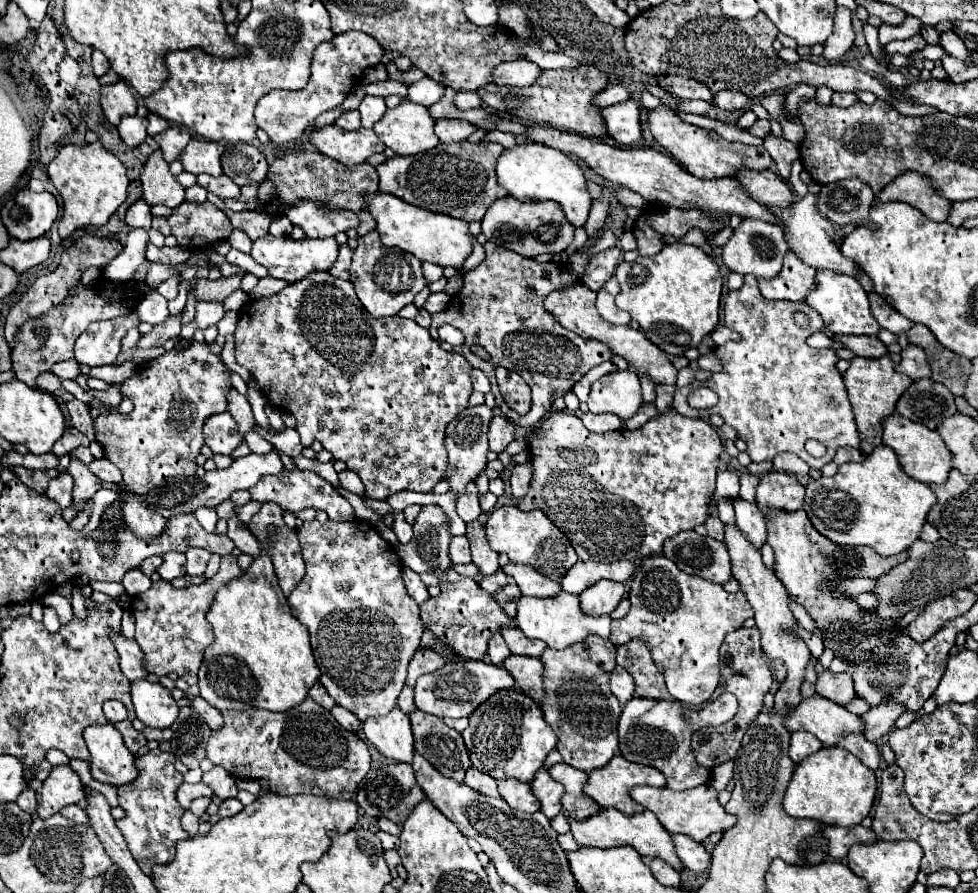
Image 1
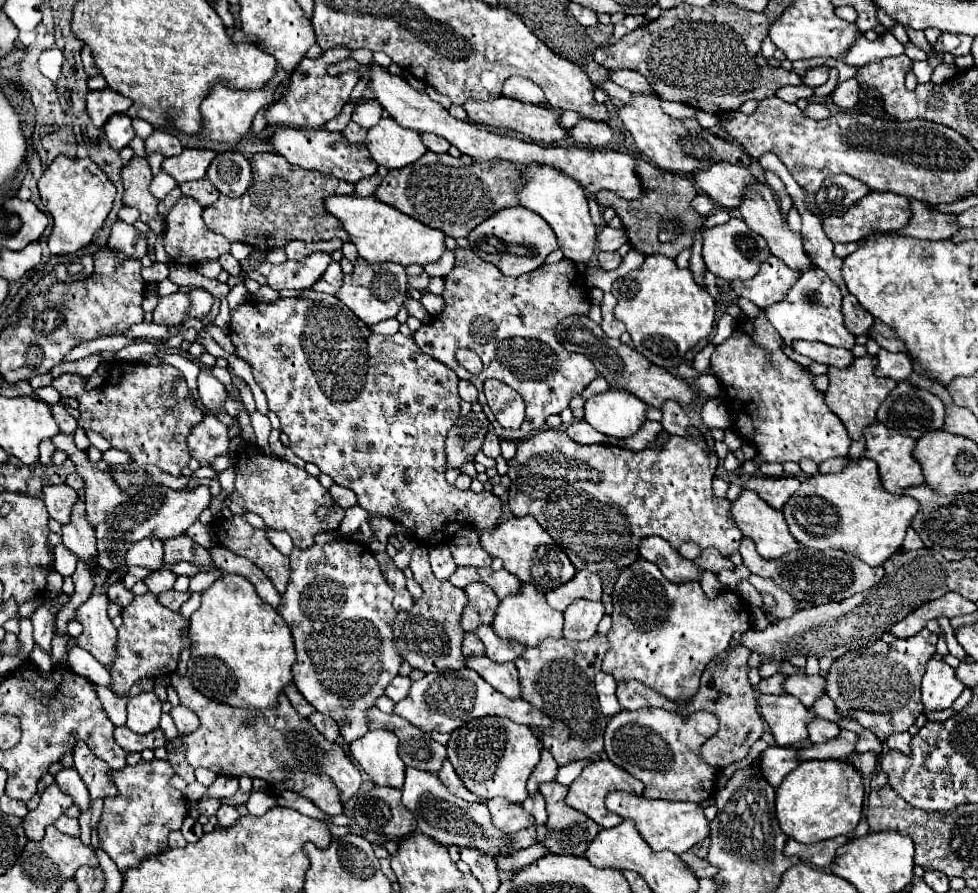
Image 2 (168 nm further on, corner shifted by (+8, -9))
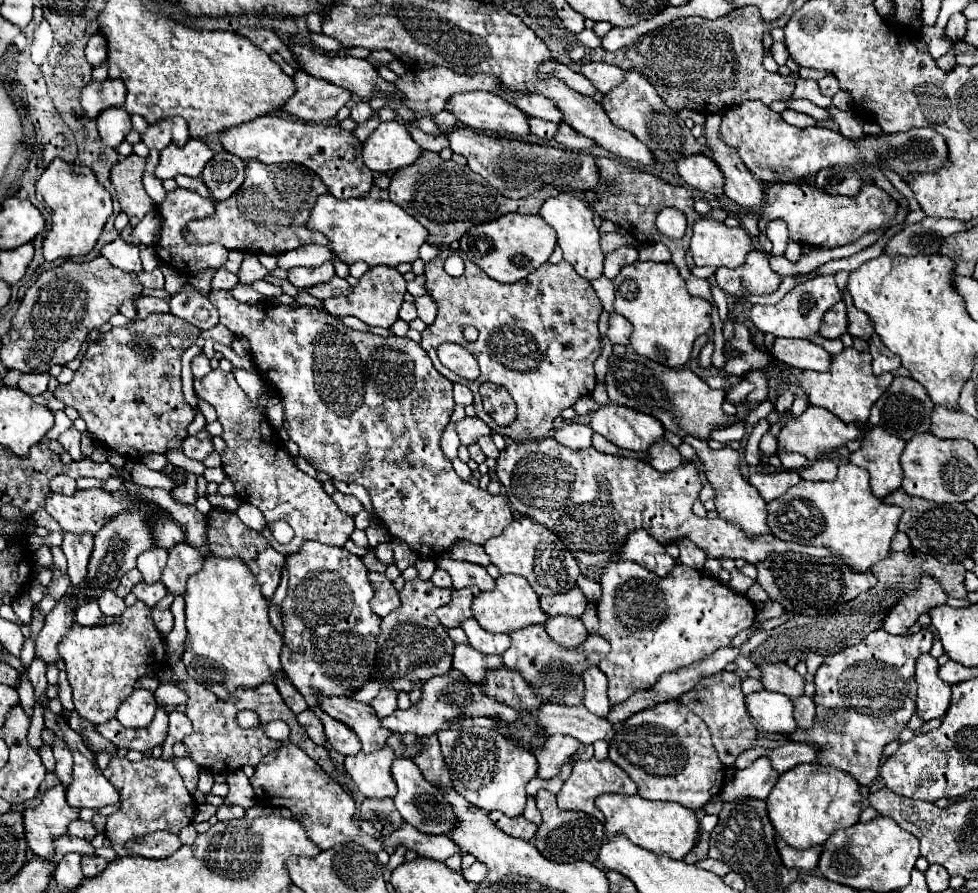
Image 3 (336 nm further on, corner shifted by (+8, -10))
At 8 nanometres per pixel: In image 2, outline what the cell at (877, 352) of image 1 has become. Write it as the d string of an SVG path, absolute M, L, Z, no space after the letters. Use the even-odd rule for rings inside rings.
M793 341L791 347L799 355L805 355L815 363L831 365L831 367L837 367L837 369L845 369L853 361L851 351L839 349L839 347L829 347L825 343L817 343L817 341Z

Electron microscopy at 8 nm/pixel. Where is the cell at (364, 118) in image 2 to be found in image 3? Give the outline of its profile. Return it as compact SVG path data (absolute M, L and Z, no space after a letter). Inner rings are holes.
M357 102L353 108L351 108L351 120L353 122L365 122L365 120L369 120L373 116L373 110L371 110L371 106L367 104L367 102Z

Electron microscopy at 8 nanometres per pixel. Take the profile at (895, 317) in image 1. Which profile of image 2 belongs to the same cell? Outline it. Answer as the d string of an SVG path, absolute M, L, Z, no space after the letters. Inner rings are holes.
M853 295L843 297L841 311L843 311L845 327L847 327L853 335L863 335L863 333L867 333L869 327L873 325L873 317L871 317L867 311L863 311L861 305L857 305L857 299L855 299Z

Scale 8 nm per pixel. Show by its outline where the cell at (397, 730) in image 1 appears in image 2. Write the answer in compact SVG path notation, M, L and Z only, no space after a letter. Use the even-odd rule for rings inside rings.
M369 731L351 743L351 757L375 785L401 789L405 765L397 755L397 745L399 739L391 731Z

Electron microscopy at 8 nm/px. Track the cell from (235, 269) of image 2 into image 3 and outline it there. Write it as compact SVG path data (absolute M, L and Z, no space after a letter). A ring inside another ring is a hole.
M219 268L217 272L215 272L215 276L213 276L213 280L211 280L211 284L213 284L213 290L231 290L233 286L237 286L237 276L233 274L233 272L229 272L227 268Z

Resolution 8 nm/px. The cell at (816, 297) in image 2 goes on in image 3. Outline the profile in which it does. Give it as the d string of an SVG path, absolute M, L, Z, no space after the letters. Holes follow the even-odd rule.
M817 276L813 280L807 280L799 286L795 286L793 290L789 290L785 294L785 298L781 302L777 302L775 306L755 304L751 308L751 320L761 332L771 332L771 334L783 336L783 338L811 338L811 336L819 334L825 312L829 308L833 308L833 304L837 304L839 300L841 300L841 292L835 284L835 278Z

